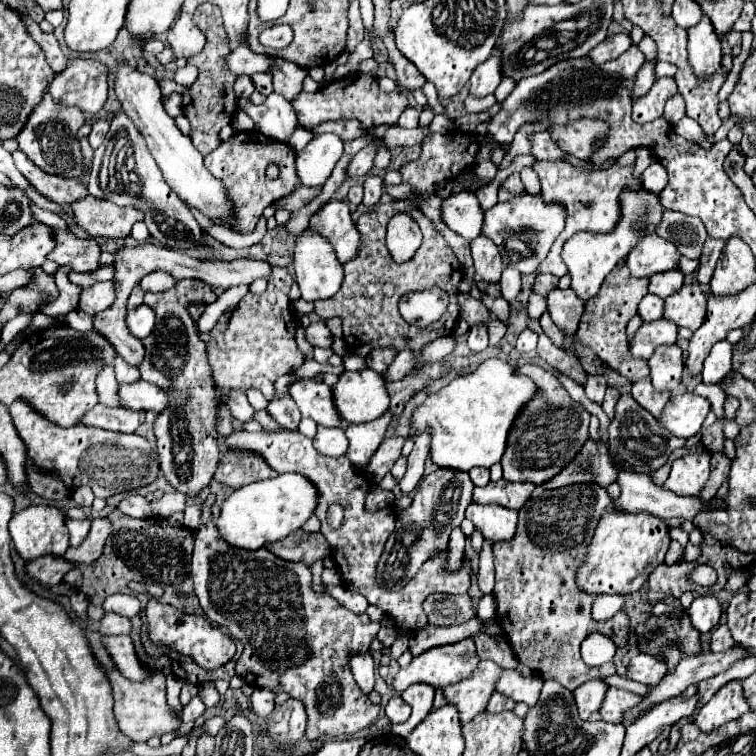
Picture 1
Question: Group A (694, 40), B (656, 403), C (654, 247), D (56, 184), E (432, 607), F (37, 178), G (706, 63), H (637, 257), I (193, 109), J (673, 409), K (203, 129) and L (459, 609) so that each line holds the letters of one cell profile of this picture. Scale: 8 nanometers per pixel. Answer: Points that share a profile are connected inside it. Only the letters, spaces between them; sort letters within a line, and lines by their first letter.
A G
B
C H
D F
E L
I K
J

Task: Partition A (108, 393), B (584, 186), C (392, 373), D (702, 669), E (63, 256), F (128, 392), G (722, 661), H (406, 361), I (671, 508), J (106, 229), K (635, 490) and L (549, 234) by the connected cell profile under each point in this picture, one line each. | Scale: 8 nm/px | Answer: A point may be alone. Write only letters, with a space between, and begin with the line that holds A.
A
B
C H
D G
E
F
I K
J
L

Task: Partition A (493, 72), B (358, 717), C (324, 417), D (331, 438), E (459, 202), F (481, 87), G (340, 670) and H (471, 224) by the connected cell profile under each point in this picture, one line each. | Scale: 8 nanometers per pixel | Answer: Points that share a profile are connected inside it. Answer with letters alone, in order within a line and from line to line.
A F
B G
C
D
E H

